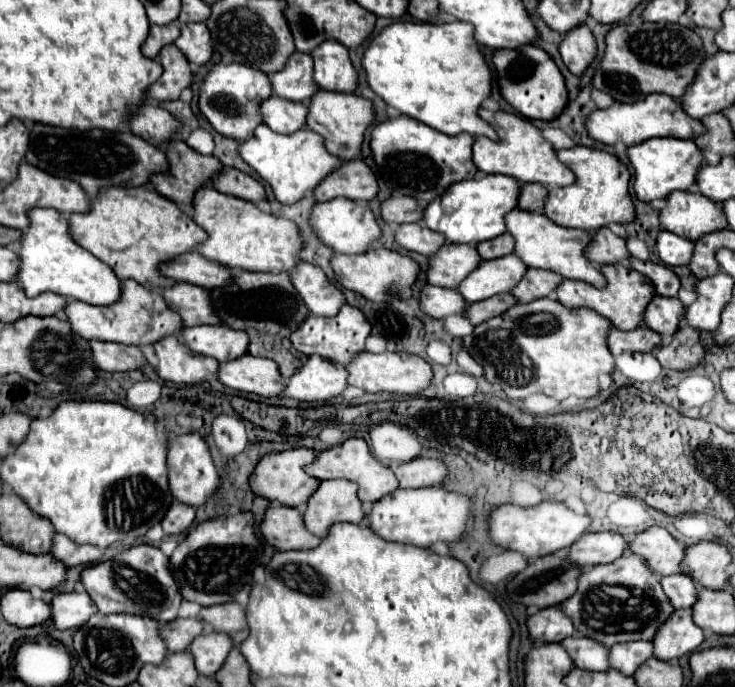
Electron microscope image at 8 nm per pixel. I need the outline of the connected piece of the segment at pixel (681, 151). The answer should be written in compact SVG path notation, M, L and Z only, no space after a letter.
M655 137L627 147L627 157L635 169L635 195L645 203L653 199L665 199L665 195L671 191L687 191L695 183L695 175L701 167L699 163L703 163L703 155L699 155L699 149L691 139L675 137Z

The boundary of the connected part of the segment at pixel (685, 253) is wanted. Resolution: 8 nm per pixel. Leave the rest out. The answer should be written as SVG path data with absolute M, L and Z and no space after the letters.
M661 231L657 235L657 255L669 267L687 265L693 255L693 247L695 247L693 241L673 235L669 231Z

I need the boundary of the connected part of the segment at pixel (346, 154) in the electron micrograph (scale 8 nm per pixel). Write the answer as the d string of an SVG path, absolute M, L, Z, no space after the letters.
M319 89L309 101L307 129L319 133L325 139L325 147L331 155L341 157L343 161L353 159L361 151L363 135L367 125L373 121L373 105L369 99L357 97L353 93L331 93Z

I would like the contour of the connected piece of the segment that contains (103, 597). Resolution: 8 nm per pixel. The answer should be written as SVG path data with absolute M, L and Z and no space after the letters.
M151 545L131 547L109 561L87 567L81 573L81 583L89 593L89 597L93 599L93 603L99 607L99 613L105 615L131 611L131 613L147 615L159 623L161 621L169 623L177 617L179 605L183 601L169 569L169 557L165 557L161 549Z

